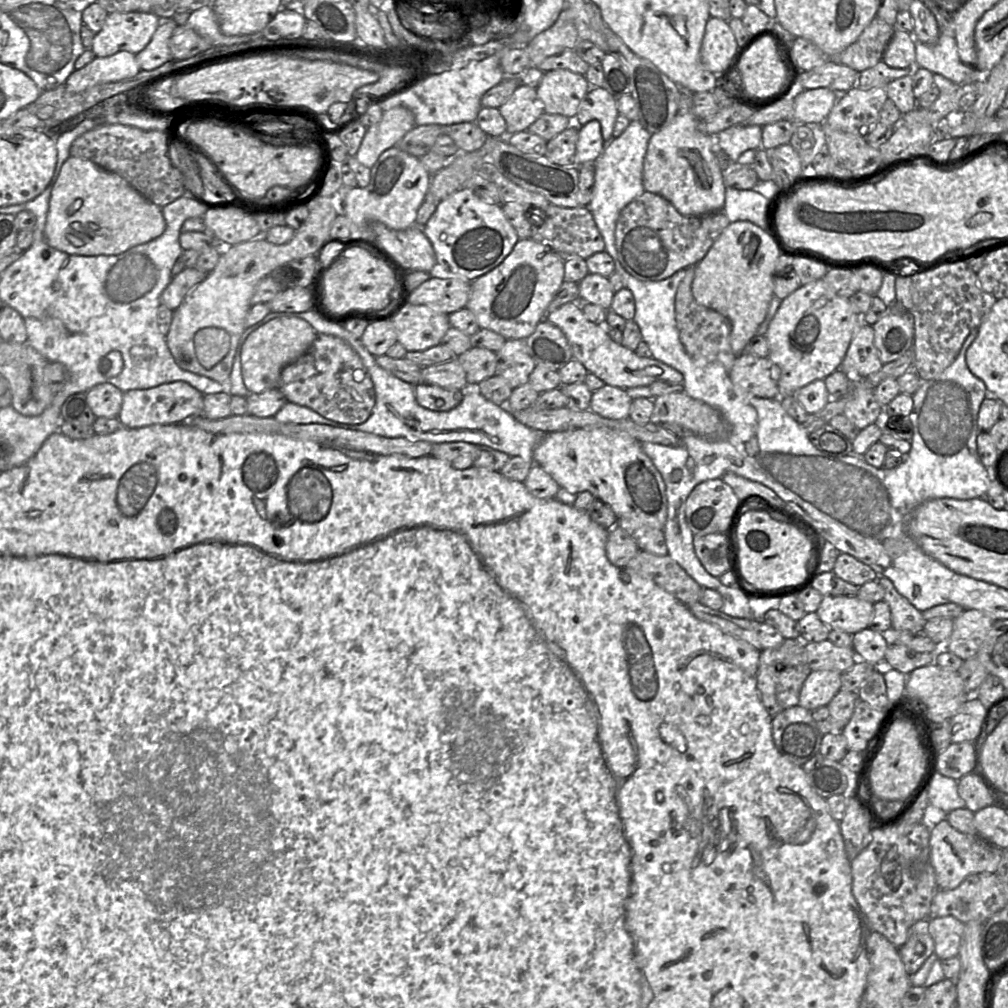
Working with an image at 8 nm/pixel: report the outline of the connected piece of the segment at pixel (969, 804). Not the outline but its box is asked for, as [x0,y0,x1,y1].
[957,771,997,812]

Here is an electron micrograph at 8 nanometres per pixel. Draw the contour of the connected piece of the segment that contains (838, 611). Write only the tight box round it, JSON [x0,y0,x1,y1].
[816,595,873,635]

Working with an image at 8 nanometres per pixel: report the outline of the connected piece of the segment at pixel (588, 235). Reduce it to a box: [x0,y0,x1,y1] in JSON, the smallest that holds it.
[537,203,605,259]

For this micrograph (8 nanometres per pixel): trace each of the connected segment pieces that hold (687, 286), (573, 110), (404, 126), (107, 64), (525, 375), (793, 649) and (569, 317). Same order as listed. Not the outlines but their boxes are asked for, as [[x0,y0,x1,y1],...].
[[675,265,738,374],[536,69,590,122],[355,106,416,168],[65,51,141,93],[495,339,536,388],[757,638,811,717],[545,302,684,389]]

